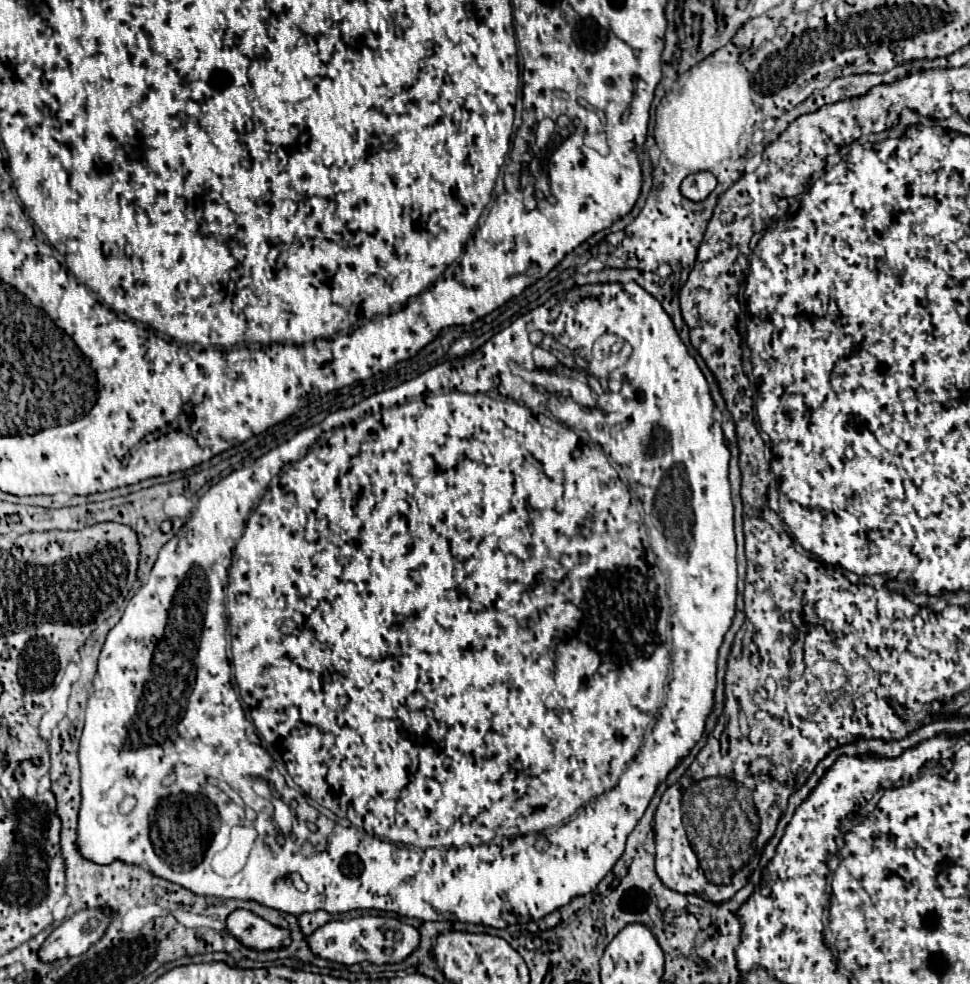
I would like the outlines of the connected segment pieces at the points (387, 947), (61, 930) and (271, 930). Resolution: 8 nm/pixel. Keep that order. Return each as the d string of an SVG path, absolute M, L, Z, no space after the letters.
M360 916L354 920L336 920L328 922L326 926L320 926L306 938L308 948L312 950L314 956L332 960L338 964L360 964L360 962L370 962L370 964L398 964L404 962L420 944L420 932L418 928L410 924L402 924L396 918L388 916Z
M108 910L76 912L46 938L46 942L38 950L38 958L50 964L62 958L84 954L94 942L102 938L104 930L110 924L110 918L112 916Z
M234 910L228 914L224 928L230 936L234 936L242 946L250 948L250 950L278 950L284 946L290 946L292 938L290 938L290 930L274 926L270 922L266 922L264 918L260 918L258 914L250 912L250 910Z

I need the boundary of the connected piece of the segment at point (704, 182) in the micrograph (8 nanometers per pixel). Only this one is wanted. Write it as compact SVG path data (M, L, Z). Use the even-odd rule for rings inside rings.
M696 172L682 182L682 194L694 202L704 200L714 188L716 188L716 176L712 172Z

